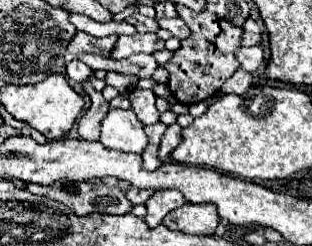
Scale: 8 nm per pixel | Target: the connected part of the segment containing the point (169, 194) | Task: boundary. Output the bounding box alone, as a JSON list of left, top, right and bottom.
[145,191,175,227]

